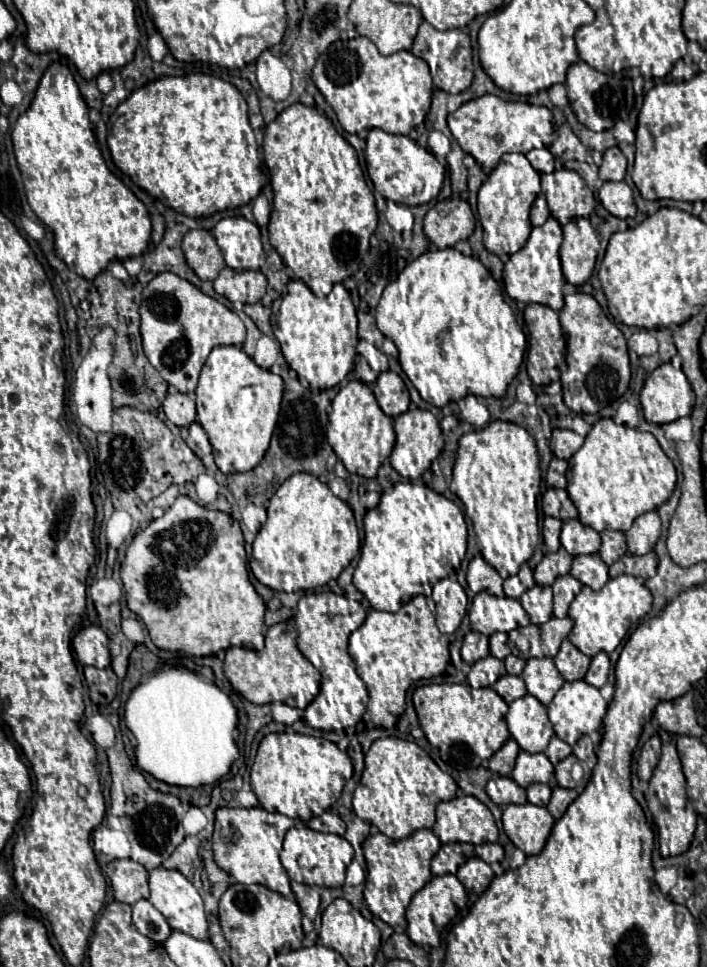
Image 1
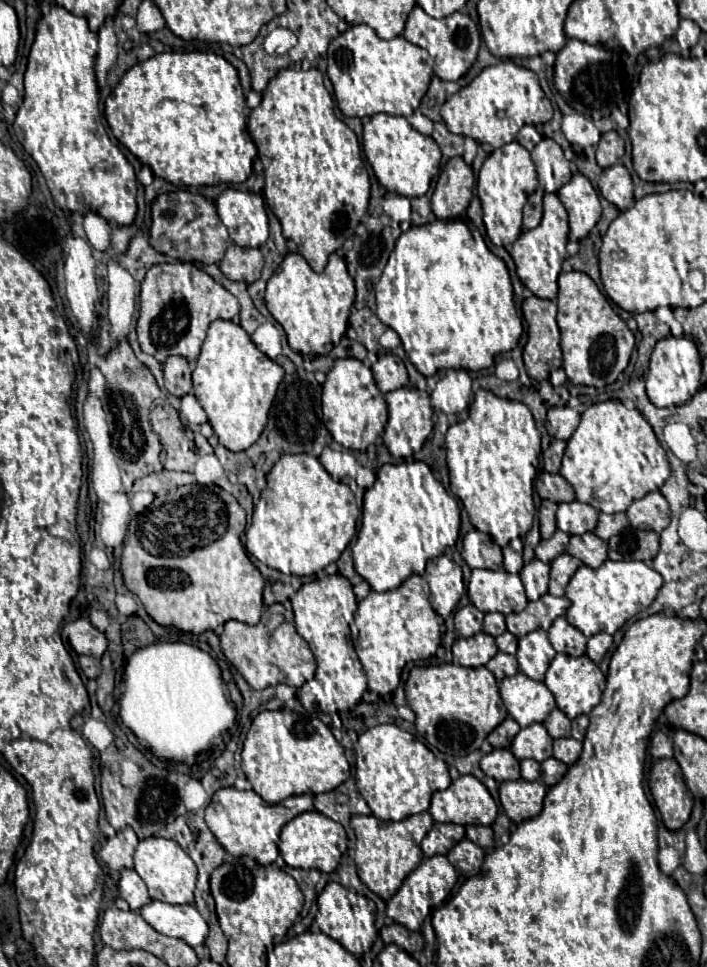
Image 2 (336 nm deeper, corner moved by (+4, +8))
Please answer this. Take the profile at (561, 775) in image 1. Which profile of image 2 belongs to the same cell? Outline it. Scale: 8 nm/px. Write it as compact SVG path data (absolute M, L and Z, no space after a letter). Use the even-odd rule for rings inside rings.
M559 738L553 742L553 758L565 762L567 766L573 766L581 756L583 744L575 738Z

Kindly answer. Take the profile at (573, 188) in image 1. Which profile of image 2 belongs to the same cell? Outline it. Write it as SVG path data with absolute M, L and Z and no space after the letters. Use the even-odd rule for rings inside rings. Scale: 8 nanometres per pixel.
M543 138L533 148L531 160L537 168L539 186L545 192L557 192L565 182L573 178L573 172L569 168L569 162L563 156L561 146L551 138Z

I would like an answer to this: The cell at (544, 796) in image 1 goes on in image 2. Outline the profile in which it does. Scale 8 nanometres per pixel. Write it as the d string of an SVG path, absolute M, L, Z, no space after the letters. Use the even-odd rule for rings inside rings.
M523 760L521 762L521 778L525 778L525 780L539 780L541 778L539 762L537 760Z

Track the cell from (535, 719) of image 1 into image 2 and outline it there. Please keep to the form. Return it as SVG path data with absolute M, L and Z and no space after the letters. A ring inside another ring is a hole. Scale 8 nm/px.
M523 672L503 678L499 692L509 716L521 726L545 722L555 708L555 698L543 682L527 678Z

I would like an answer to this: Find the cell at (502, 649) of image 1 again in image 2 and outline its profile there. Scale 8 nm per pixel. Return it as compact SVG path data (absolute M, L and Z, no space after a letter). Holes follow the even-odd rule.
M495 612L495 614L485 614L485 624L483 624L483 632L485 632L485 634L497 638L497 636L501 636L505 630L507 630L507 628L505 628L505 616L503 616L503 614L499 614L499 612Z

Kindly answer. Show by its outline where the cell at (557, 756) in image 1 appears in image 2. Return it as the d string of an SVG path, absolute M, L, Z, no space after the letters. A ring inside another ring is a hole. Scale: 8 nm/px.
M557 708L549 714L549 718L543 724L545 724L545 728L547 728L547 732L549 732L549 736L553 740L571 736L571 722L569 722L569 718L561 710L557 710Z

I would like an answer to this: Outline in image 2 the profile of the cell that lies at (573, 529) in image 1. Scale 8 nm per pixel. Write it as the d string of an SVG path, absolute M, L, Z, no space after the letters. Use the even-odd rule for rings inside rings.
M567 502L567 504L559 504L557 510L557 528L563 530L565 534L573 536L581 536L585 532L593 532L597 526L597 516L599 512L583 502Z

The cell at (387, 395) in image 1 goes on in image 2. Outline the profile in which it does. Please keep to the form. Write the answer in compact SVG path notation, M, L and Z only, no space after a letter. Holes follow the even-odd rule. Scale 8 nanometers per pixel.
M393 354L381 356L371 366L371 372L373 372L373 378L377 382L377 388L383 394L407 386L407 370L405 370L405 364L399 356L393 356Z

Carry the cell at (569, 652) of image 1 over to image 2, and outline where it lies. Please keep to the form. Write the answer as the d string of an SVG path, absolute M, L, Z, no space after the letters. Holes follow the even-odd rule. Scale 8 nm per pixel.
M559 616L553 622L553 626L549 628L549 642L561 654L583 656L587 638L583 632L579 632L575 626L571 626L563 616Z

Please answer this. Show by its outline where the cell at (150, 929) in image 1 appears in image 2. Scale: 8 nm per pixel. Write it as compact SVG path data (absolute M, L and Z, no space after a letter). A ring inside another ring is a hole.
M123 870L121 872L119 896L123 900L127 900L127 904L131 906L133 912L139 912L143 906L147 906L151 902L149 894L147 894L147 886L135 870Z

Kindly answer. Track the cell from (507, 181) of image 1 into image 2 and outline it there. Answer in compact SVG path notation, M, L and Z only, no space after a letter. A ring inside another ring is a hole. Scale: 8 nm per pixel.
M509 142L489 154L485 164L479 170L479 180L477 180L477 194L483 206L483 222L487 230L487 238L495 246L505 246L509 248L517 236L523 230L521 222L521 210L527 202L527 196L533 194L537 188L537 174L535 166L531 162L529 152L517 142Z

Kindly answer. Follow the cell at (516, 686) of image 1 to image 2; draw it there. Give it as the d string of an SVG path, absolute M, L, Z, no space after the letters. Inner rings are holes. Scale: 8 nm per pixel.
M499 652L497 656L493 656L493 658L487 662L487 670L493 672L493 676L497 678L497 682L501 682L505 676L517 674L517 672L519 672L519 666L517 666L515 656Z

